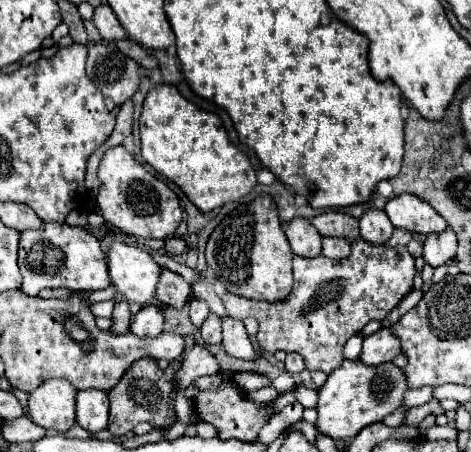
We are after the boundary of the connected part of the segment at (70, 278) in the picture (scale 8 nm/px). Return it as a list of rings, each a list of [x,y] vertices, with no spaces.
[[[44,222],[38,230],[22,232],[18,266],[24,276],[22,292],[36,296],[42,288],[68,288],[72,292],[90,292],[110,286],[106,254],[96,236],[86,228],[76,228],[58,222]]]

